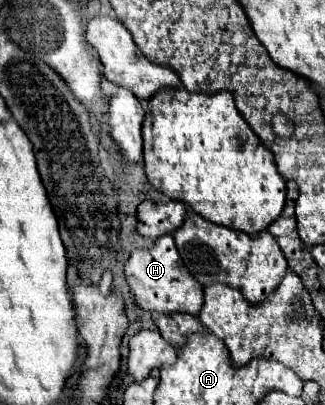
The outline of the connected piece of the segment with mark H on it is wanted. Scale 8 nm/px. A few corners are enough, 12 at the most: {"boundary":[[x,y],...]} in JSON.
{"boundary":[[171,235],[133,251],[125,277],[145,311],[197,315],[203,287]]}

